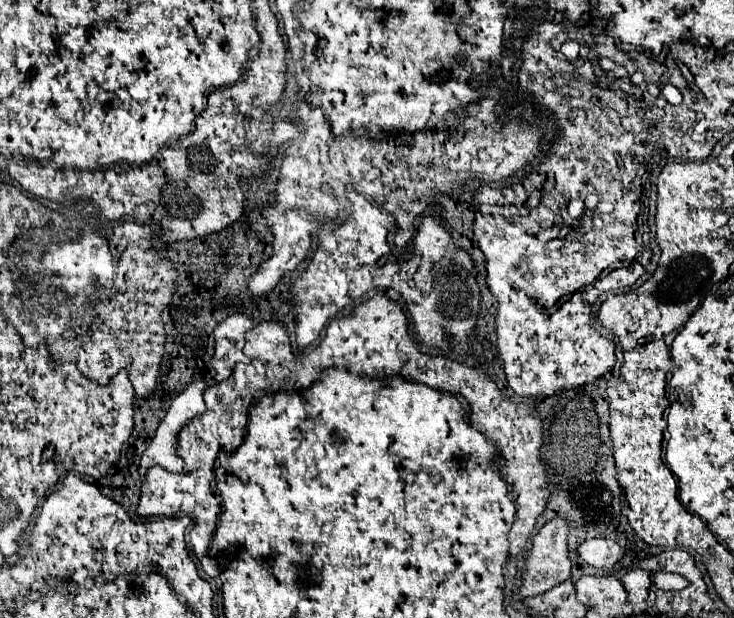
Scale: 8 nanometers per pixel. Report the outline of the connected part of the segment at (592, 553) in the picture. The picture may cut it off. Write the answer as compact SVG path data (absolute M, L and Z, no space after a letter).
M592 538L592 540L584 540L578 546L578 554L584 562L588 562L594 568L612 568L614 564L618 564L624 558L624 550L616 540L610 538Z

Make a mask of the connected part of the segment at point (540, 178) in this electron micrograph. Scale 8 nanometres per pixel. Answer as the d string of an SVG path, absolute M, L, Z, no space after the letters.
M529 172L526 173L525 179L522 182L526 193L531 193L533 190L542 190L546 182L546 174L544 172Z

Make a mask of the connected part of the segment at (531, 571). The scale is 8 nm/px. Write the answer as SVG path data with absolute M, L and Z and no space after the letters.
M560 516L554 518L550 522L544 524L544 528L534 536L532 540L532 550L528 554L528 562L526 562L526 574L524 574L524 584L520 588L520 594L526 596L538 596L544 594L546 590L570 580L570 558L568 558L568 530L570 530L570 522Z

